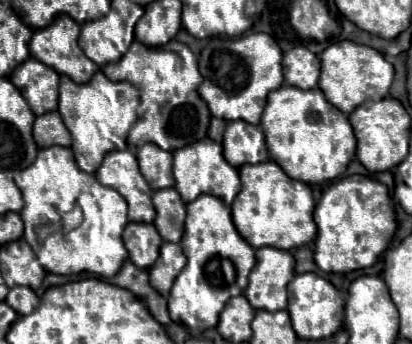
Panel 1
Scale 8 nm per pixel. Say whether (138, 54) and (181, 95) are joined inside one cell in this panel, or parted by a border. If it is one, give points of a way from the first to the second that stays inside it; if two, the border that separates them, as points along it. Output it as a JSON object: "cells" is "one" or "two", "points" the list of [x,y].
{"cells":"one","points":[[167,73],[182,88]]}

